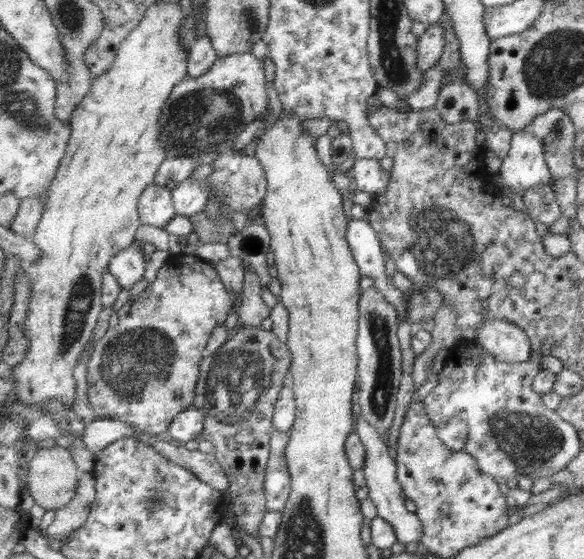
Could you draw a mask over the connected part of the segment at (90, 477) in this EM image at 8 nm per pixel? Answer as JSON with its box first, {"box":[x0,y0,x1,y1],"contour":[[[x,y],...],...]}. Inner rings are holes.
{"box":[46,471,96,541],"contour":[[[94,471],[81,473],[76,497],[66,507],[55,511],[55,518],[46,530],[48,536],[59,541],[71,537],[86,525],[95,501],[96,475]]]}

